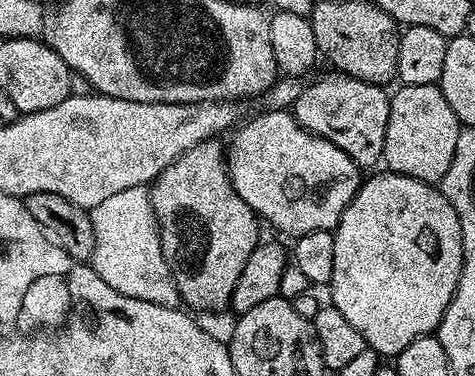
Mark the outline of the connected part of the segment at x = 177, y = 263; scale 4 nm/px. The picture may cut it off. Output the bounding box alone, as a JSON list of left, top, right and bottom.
[151,139,259,312]

